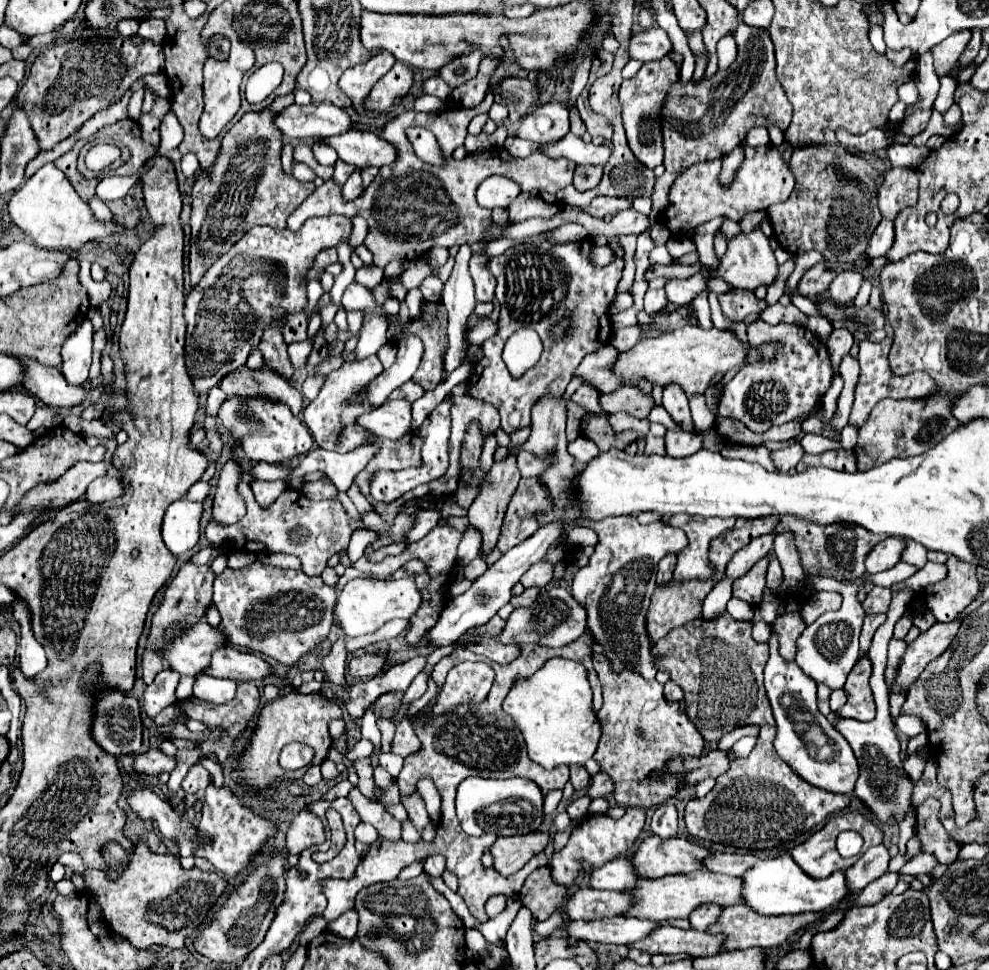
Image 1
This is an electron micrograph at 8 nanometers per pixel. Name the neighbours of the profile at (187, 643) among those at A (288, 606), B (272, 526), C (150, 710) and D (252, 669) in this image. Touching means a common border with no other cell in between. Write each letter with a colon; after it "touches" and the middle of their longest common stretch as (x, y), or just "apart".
A: touches (222, 635)
B: apart
C: touches (172, 670)
D: touches (211, 656)

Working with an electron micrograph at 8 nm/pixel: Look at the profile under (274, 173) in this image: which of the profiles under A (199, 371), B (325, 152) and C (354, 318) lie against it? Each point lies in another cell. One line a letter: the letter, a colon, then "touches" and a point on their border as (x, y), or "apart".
A: touches (233, 244)
B: apart
C: apart

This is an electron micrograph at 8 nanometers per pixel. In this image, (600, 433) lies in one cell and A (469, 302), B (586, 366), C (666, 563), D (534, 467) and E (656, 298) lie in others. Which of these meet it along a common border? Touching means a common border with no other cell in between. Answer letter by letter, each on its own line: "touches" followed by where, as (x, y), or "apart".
A: apart
B: apart
C: apart
D: apart
E: apart

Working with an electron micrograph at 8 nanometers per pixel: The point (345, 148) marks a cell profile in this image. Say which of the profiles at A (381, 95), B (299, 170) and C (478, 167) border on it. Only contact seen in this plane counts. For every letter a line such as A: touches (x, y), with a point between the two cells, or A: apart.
A: apart
B: apart
C: touches (394, 148)

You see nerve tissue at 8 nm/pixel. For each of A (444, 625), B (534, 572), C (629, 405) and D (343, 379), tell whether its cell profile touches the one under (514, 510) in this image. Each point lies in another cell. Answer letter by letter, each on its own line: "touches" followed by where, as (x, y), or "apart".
A: touches (522, 541)
B: apart
C: apart
D: apart

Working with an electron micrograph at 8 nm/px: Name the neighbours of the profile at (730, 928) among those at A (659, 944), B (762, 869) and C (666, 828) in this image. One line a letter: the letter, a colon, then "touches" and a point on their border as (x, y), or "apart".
A: touches (720, 934)
B: touches (780, 914)
C: apart

